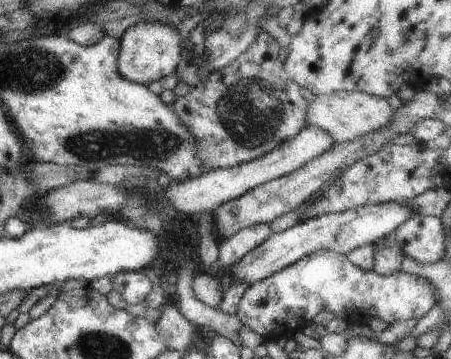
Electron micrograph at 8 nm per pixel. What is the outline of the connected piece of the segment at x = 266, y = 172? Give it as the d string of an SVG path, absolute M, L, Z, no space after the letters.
M306 125L294 137L283 141L272 151L264 153L260 159L252 159L252 161L240 163L236 167L210 168L204 173L200 173L198 177L176 181L176 183L174 183L174 179L165 180L164 199L168 201L170 207L174 207L176 211L182 211L182 213L213 213L221 203L237 198L245 191L266 183L268 180L282 177L282 175L298 169L313 157L318 157L324 151L328 151L334 144L332 137L326 131Z

